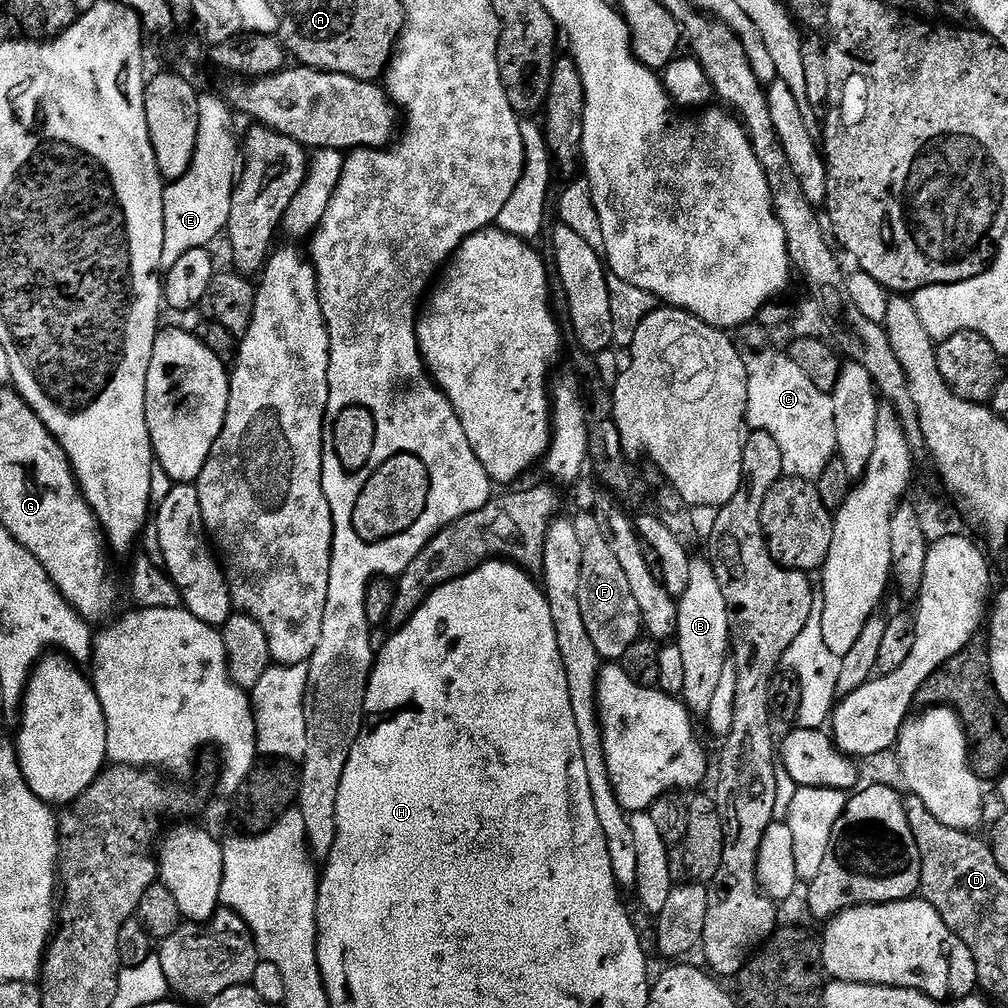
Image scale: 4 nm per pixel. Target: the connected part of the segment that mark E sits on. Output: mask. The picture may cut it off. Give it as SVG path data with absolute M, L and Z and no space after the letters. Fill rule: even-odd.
M200 96L198 102L198 142L194 150L194 158L190 162L190 170L182 178L171 181L164 189L164 241L162 242L162 269L167 270L187 254L189 250L208 248L211 240L221 239L227 229L230 218L230 198L236 188L238 179L238 161L242 152L238 147L238 132L232 125L234 112L223 99L216 96Z

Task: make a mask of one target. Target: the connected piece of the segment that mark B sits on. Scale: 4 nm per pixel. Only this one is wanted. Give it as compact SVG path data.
M704 558L693 559L690 566L690 582L686 582L686 590L678 597L678 618L674 637L678 650L682 650L682 662L686 666L686 686L682 693L682 703L693 717L707 717L710 702L713 701L718 681L721 680L722 670L730 664L731 635L726 598L722 598L722 586L718 586L718 578L714 574L711 563Z

